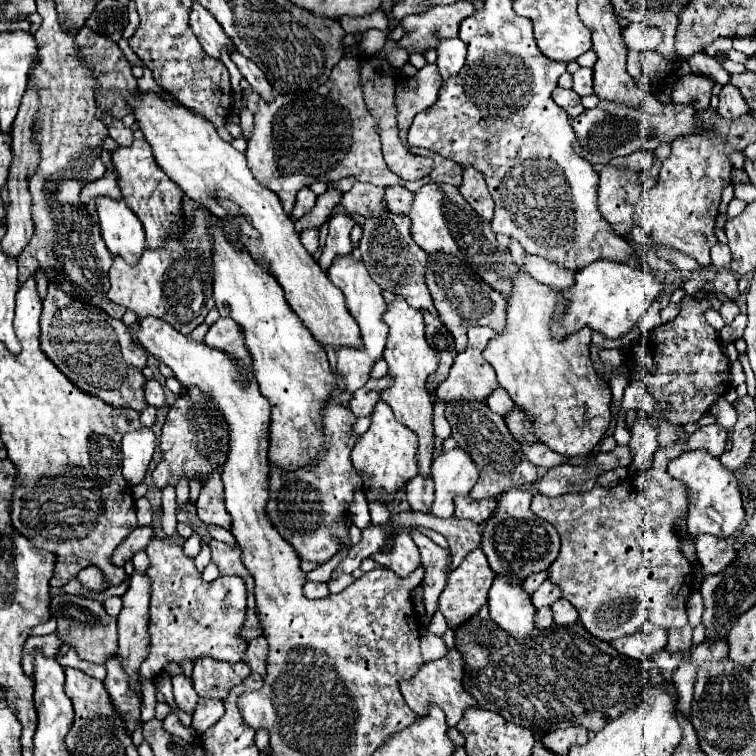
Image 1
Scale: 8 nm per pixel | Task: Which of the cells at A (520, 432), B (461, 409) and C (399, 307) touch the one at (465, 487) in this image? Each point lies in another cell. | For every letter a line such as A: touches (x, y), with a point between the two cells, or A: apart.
A: apart
B: touches (474, 463)
C: touches (430, 466)

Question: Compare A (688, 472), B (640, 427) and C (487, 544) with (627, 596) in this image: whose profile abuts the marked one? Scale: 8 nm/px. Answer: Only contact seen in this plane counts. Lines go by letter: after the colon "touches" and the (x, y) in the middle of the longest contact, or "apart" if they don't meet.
A: touches (679, 479)
B: touches (650, 463)
C: touches (552, 525)

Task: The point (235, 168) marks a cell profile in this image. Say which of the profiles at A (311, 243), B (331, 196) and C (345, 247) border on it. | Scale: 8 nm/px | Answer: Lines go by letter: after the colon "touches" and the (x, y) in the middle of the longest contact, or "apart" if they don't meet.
A: touches (304, 246)
B: touches (295, 227)
C: touches (318, 264)

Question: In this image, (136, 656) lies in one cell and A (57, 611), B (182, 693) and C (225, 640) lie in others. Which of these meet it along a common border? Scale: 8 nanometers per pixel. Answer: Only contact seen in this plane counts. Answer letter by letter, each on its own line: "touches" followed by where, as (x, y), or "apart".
A: touches (117, 636)
B: apart
C: touches (147, 627)

